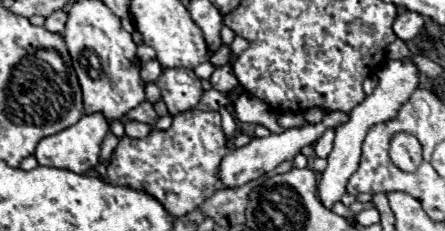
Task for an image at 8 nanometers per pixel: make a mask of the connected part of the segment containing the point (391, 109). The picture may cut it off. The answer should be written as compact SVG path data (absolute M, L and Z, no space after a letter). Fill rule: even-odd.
M390 60L380 72L378 72L378 86L374 88L374 92L370 96L366 96L366 100L362 104L358 104L352 112L350 112L350 120L348 124L344 124L344 128L336 130L336 138L334 138L334 148L328 156L328 168L322 174L322 180L318 184L318 192L320 192L320 200L326 208L332 208L334 202L340 200L340 196L346 192L346 184L348 178L352 176L352 172L356 172L358 162L360 162L360 146L364 142L366 132L380 122L392 120L392 116L396 116L398 108L412 96L412 92L418 88L418 78L420 78L420 70L416 68L416 64L412 60Z

